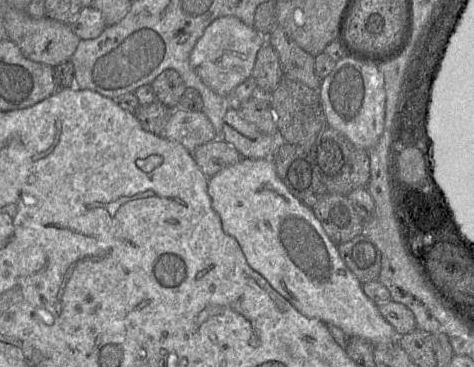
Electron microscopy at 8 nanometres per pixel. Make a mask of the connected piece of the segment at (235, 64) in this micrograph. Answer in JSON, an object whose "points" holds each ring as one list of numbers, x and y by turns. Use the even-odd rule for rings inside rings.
{"points":[[234,16,214,20,203,32,190,54,190,64,210,89,222,96,231,96,234,89,252,76,259,49,266,37]]}

